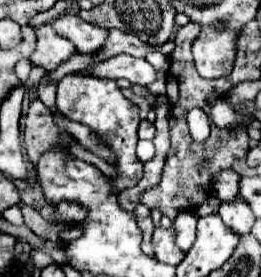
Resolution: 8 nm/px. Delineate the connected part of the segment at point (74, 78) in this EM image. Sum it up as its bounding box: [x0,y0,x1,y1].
[56,75,142,193]

